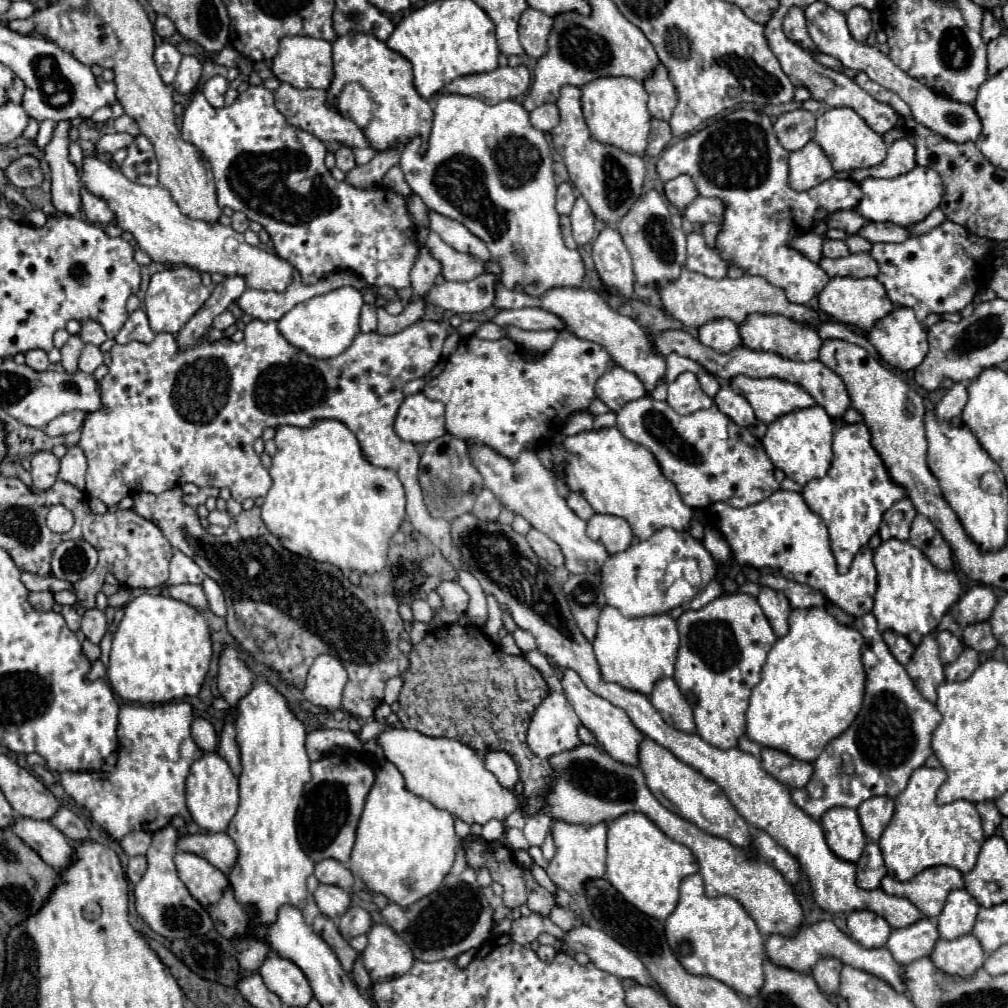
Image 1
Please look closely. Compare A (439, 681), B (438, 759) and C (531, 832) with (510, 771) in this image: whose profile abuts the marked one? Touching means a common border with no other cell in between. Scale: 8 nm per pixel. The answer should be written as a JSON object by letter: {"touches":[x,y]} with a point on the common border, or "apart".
{"A":{"touches":[510,758]},"B":{"touches":[494,775]},"C":"apart"}

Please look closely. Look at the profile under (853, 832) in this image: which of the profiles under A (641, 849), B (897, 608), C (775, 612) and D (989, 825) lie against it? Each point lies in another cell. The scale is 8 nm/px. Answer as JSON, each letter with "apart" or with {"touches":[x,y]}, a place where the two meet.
{"A":"apart","B":"apart","C":"apart","D":"apart"}

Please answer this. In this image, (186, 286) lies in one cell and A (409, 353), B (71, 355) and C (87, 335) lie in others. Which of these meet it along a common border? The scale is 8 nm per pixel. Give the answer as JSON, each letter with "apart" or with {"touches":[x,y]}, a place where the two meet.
{"A":{"touches":[167,332]},"B":"apart","C":"apart"}

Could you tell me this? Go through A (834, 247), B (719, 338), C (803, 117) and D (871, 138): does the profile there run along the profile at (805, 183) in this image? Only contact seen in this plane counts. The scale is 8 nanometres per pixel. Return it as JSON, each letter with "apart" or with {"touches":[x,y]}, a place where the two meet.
{"A":"apart","B":"apart","C":{"touches":[802,147]},"D":{"touches":[824,154]}}

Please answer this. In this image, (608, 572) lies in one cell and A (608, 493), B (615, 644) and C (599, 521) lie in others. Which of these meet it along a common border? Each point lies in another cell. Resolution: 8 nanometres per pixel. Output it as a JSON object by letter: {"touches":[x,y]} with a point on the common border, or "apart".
{"A":{"touches":[661,528]},"B":{"touches":[634,616]},"C":{"touches":[623,550]}}

